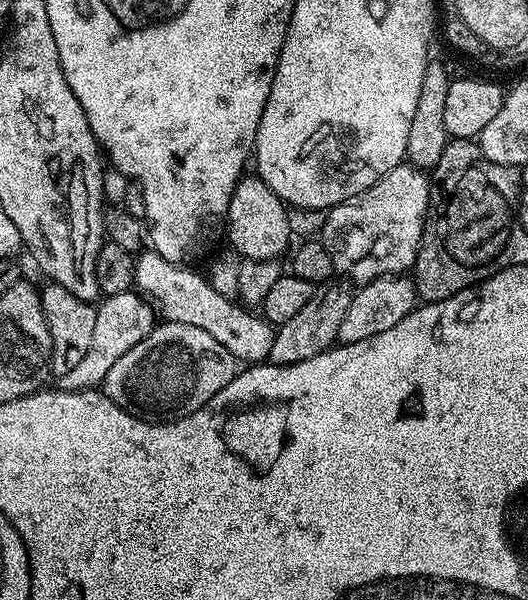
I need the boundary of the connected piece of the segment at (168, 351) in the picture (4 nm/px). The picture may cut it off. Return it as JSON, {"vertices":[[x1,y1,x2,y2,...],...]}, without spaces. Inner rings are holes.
{"vertices":[[164,320,156,324,155,328,133,347,133,351,125,351,117,363,113,363,113,368,109,370,109,375,105,375,101,392,108,397,117,407,121,407,129,415,141,417,144,421,175,421,179,417,187,417,193,411,205,407,209,399,225,387,234,379,237,372,237,362,235,357,209,331,201,331,201,327,189,327,189,323,177,323,176,321]]}

